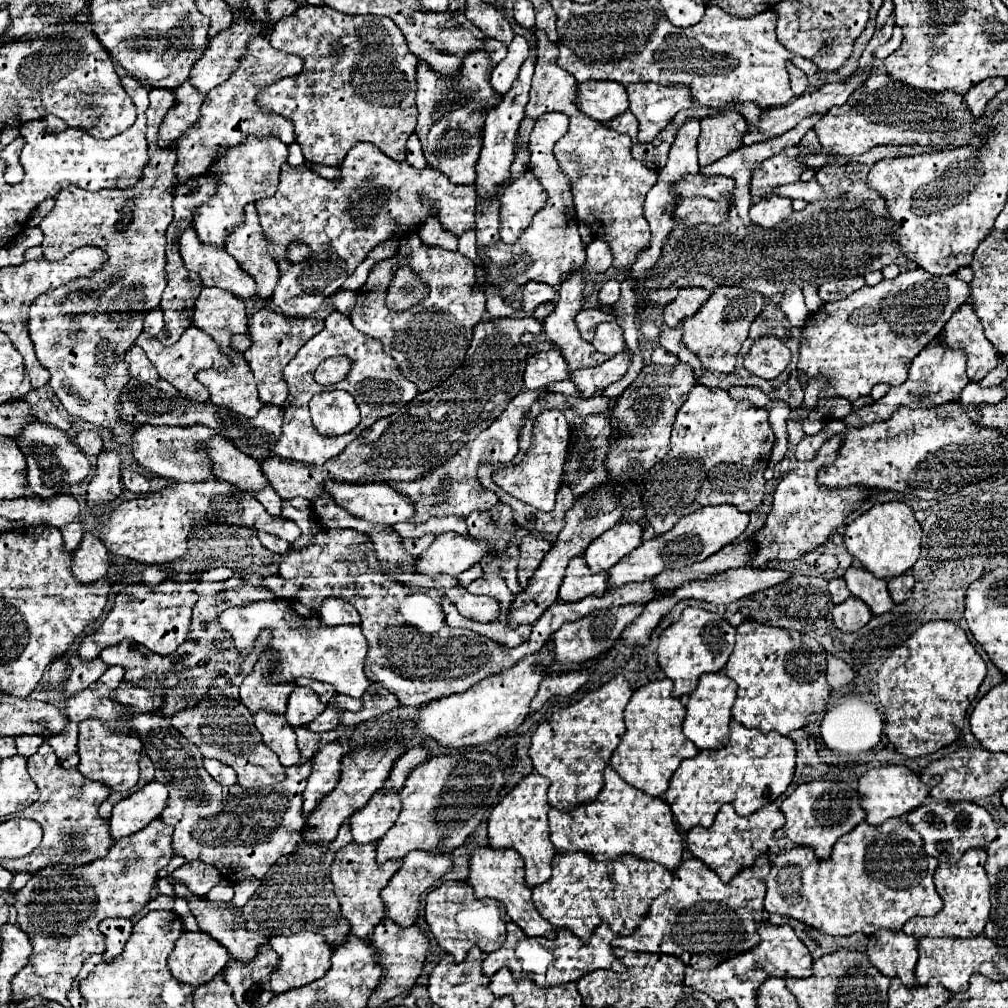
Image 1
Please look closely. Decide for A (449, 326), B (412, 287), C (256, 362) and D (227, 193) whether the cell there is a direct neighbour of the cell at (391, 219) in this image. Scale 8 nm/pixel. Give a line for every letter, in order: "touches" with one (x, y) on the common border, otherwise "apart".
A: touches (408, 234)
B: apart
C: touches (289, 316)
D: touches (277, 186)

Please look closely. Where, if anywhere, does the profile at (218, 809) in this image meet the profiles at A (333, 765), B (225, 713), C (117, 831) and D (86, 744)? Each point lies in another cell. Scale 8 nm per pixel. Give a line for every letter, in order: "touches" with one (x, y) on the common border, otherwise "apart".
A: touches (304, 790)
B: touches (185, 738)
C: touches (166, 797)
D: touches (140, 738)

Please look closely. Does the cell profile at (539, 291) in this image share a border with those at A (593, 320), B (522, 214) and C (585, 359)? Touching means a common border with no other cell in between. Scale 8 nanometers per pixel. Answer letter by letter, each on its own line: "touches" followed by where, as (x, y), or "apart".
A: apart
B: apart
C: touches (556, 294)

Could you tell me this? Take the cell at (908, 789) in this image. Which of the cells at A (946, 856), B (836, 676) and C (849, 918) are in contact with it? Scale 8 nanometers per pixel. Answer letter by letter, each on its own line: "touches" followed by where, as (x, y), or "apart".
A: touches (913, 810)
B: apart
C: touches (884, 821)

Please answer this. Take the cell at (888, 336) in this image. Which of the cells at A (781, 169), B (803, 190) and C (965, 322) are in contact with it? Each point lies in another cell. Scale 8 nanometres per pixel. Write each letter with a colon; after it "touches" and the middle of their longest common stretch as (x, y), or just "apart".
A: apart
B: apart
C: touches (950, 317)

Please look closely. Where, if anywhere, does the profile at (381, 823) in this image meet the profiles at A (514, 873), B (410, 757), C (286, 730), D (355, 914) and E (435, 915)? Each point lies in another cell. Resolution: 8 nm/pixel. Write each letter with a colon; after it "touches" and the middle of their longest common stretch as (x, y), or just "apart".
A: apart
B: touches (391, 788)
C: apart
D: touches (363, 843)
E: apart

